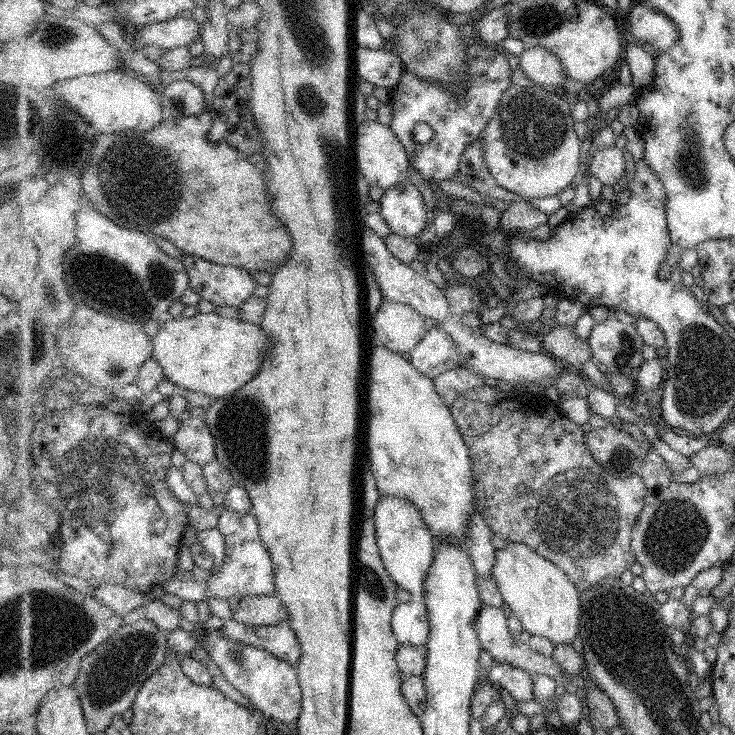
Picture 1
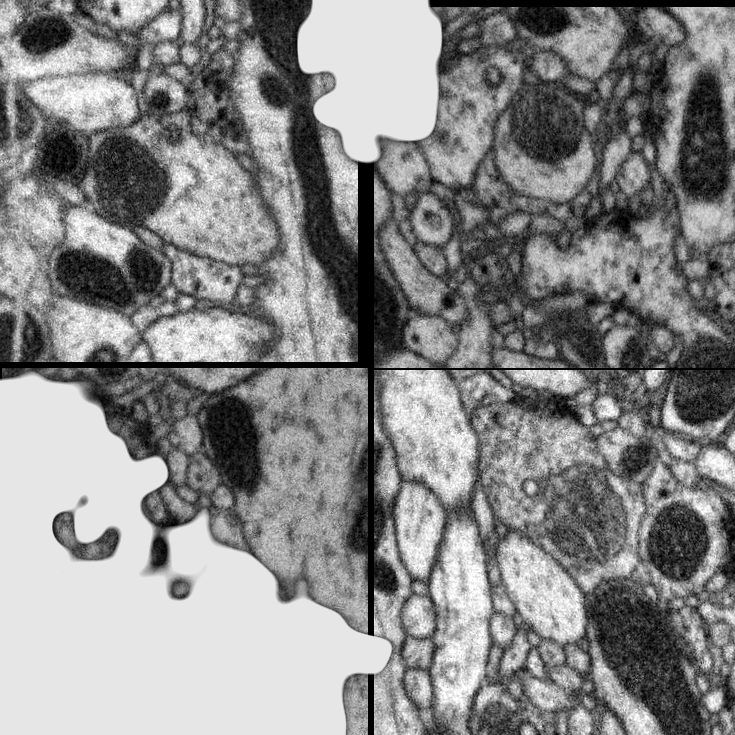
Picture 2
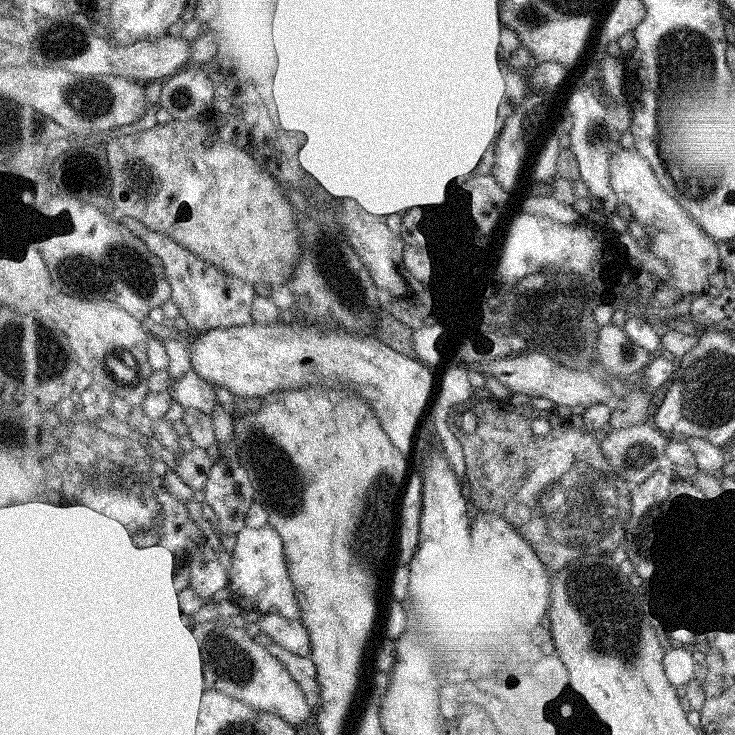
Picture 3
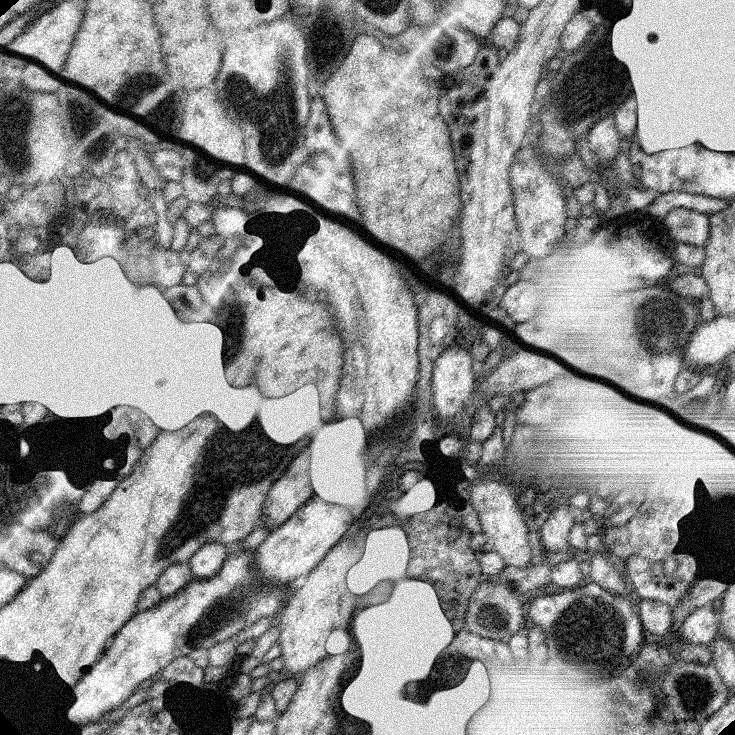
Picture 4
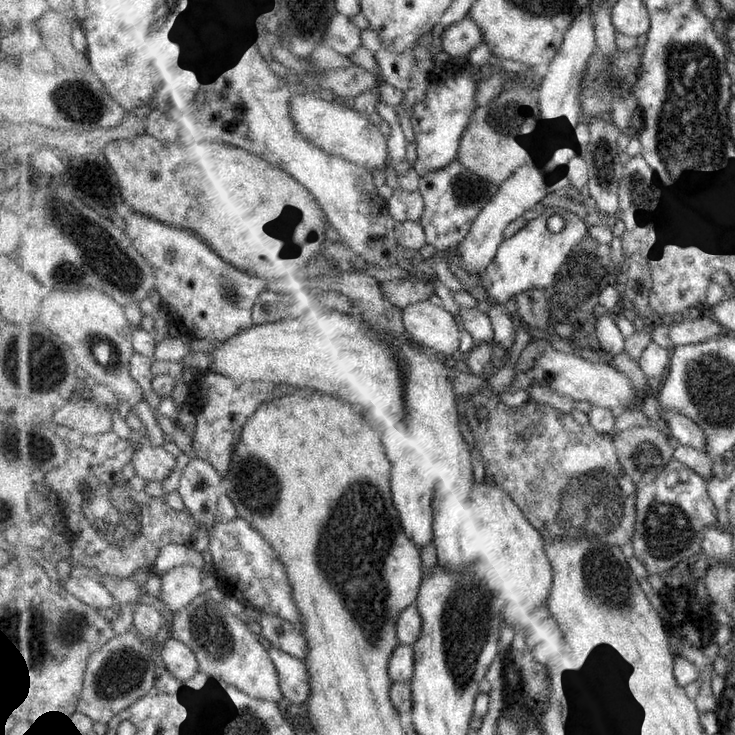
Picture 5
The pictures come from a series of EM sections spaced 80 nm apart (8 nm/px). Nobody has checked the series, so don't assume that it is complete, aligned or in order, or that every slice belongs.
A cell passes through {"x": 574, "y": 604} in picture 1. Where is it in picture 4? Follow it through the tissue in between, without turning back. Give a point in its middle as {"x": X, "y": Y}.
{"x": 316, "y": 618}

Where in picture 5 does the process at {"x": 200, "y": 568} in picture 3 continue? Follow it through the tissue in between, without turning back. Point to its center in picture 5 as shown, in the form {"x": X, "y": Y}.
{"x": 181, "y": 586}

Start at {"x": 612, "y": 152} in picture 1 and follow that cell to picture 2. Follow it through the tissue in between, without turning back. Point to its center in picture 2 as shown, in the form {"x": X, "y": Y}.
{"x": 634, "y": 177}

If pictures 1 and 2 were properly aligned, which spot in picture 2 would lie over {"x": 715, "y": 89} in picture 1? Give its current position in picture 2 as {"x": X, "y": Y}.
{"x": 730, "y": 88}

